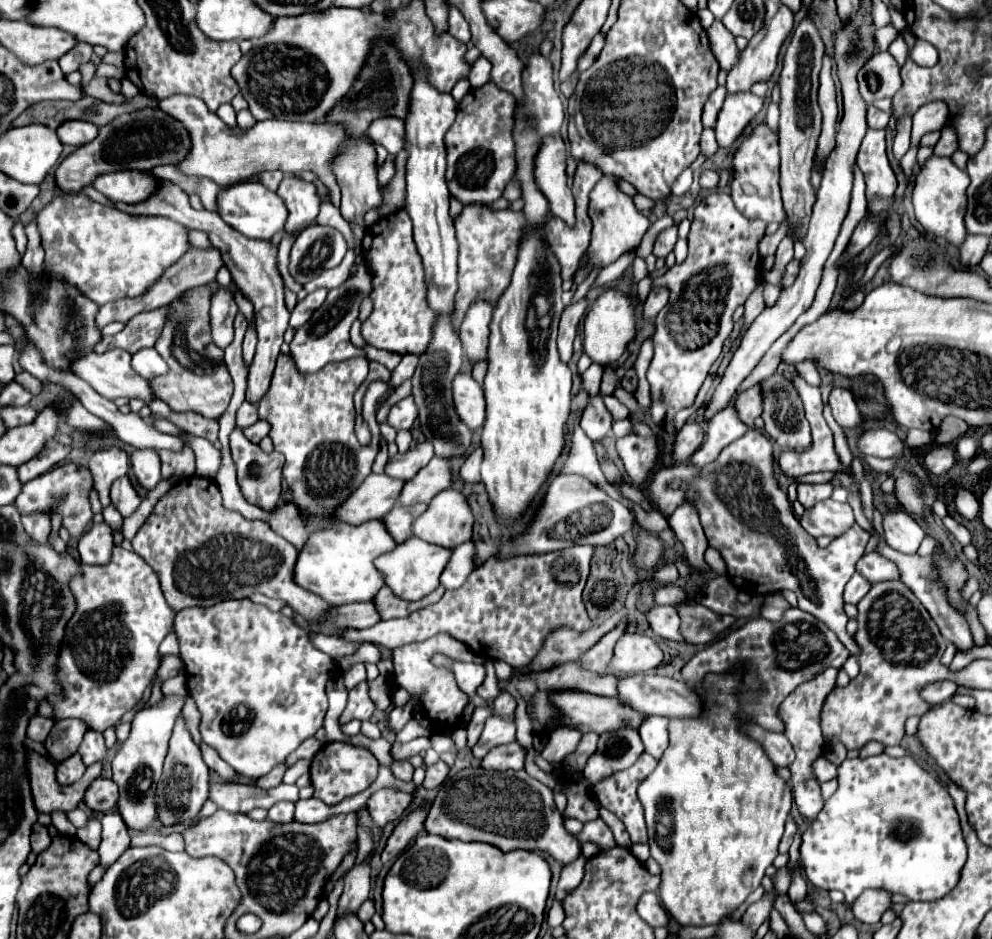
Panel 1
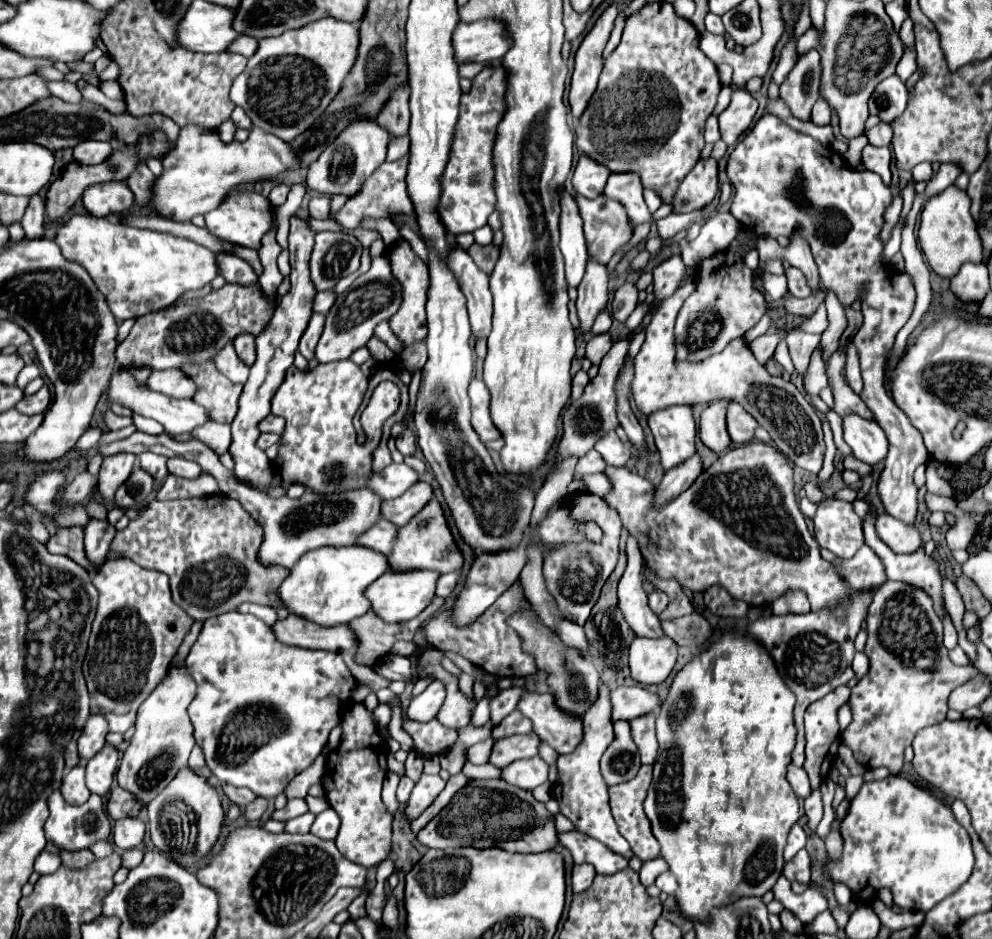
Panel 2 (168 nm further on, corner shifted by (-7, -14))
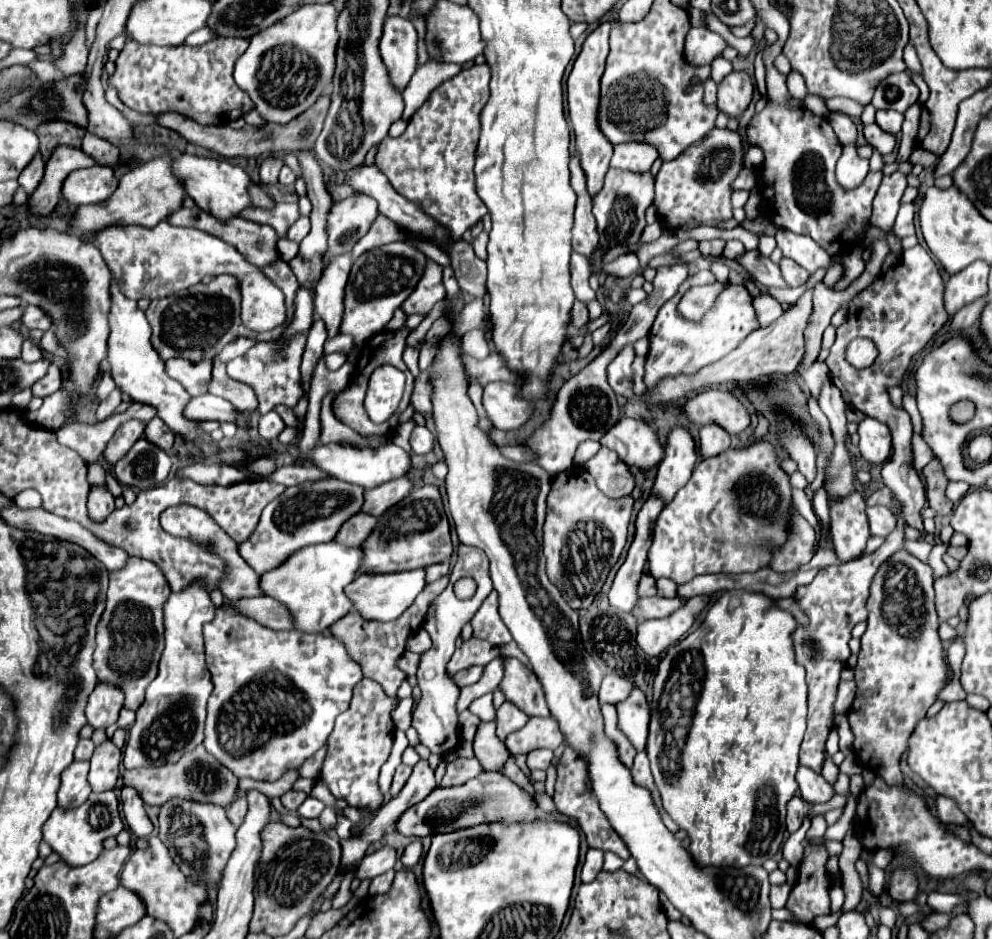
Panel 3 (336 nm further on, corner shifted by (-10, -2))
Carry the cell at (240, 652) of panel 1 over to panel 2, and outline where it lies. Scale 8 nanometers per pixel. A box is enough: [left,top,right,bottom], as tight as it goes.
[184,611,356,799]

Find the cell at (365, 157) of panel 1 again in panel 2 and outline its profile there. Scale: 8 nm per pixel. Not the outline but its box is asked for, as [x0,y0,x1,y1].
[308,123,390,199]

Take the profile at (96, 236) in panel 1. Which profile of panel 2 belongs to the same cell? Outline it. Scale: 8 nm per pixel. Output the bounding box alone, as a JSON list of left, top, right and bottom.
[56,213,218,319]

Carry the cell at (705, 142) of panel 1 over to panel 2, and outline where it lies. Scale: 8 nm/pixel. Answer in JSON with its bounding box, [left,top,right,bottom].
[706,115,720,143]

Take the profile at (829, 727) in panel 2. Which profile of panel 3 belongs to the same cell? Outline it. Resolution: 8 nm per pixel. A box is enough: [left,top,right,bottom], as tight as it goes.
[835,681,855,713]

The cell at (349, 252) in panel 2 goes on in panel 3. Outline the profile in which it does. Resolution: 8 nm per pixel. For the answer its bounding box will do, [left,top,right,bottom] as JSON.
[327,193,377,257]

